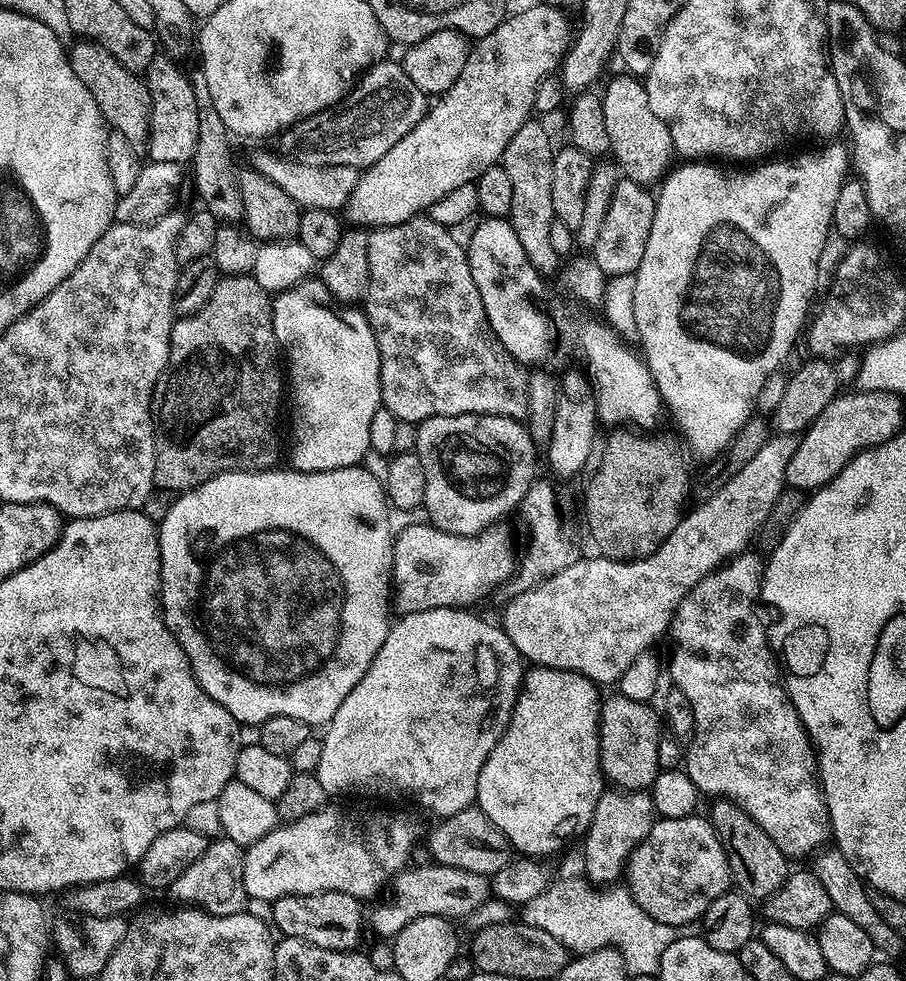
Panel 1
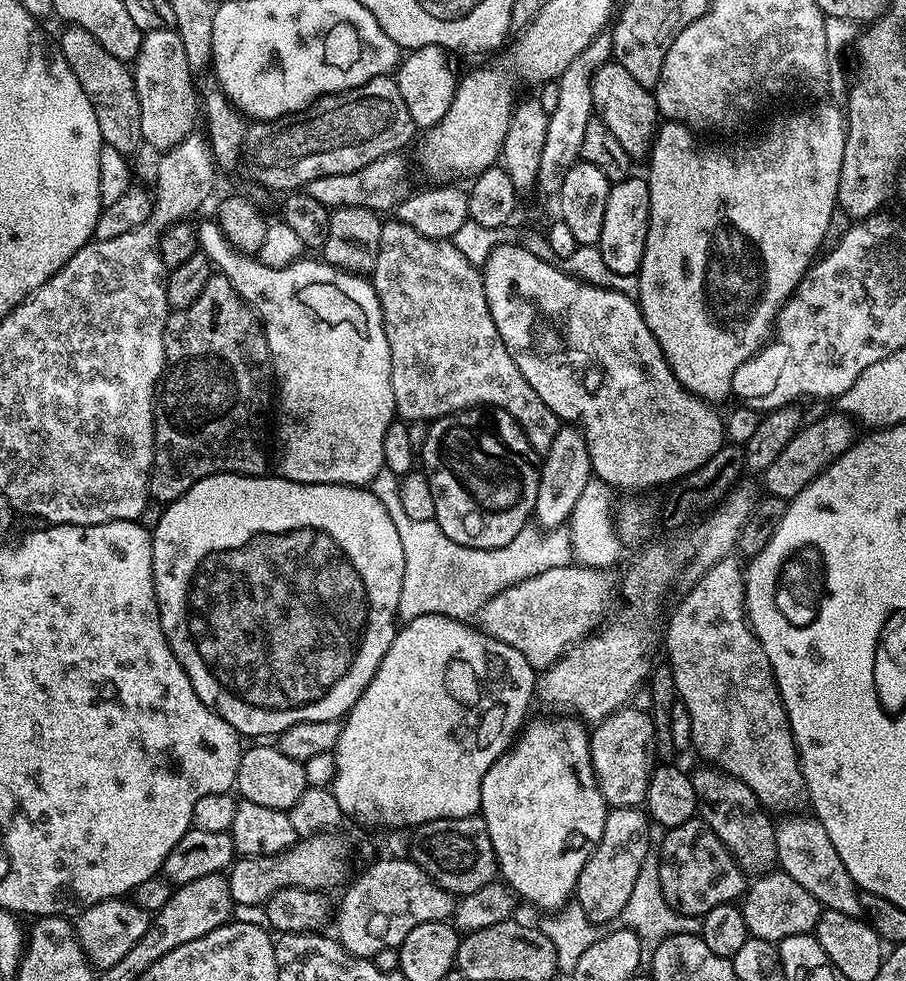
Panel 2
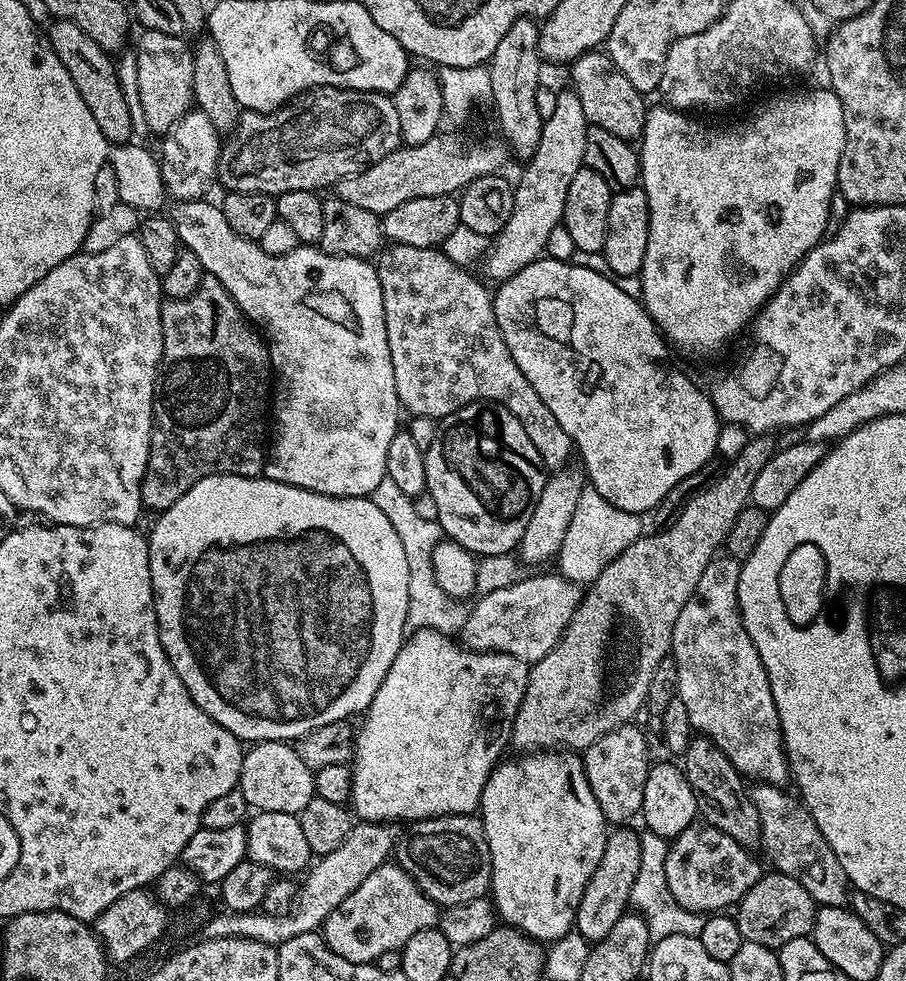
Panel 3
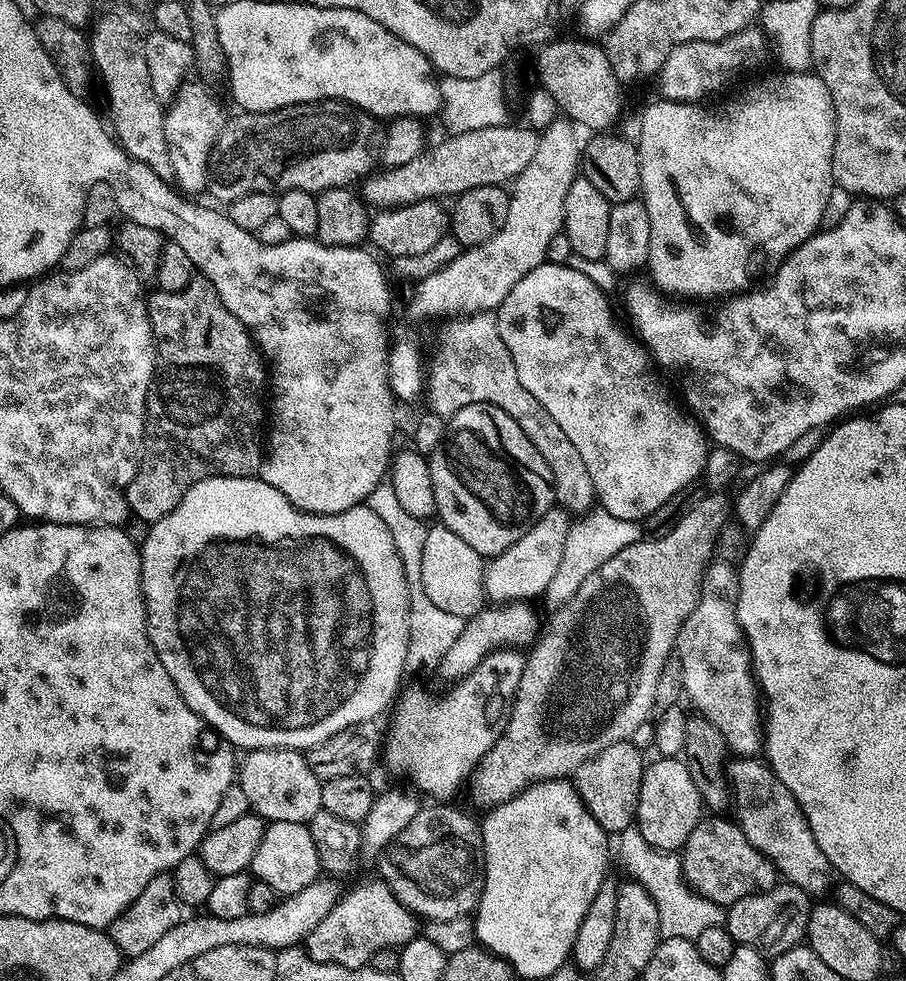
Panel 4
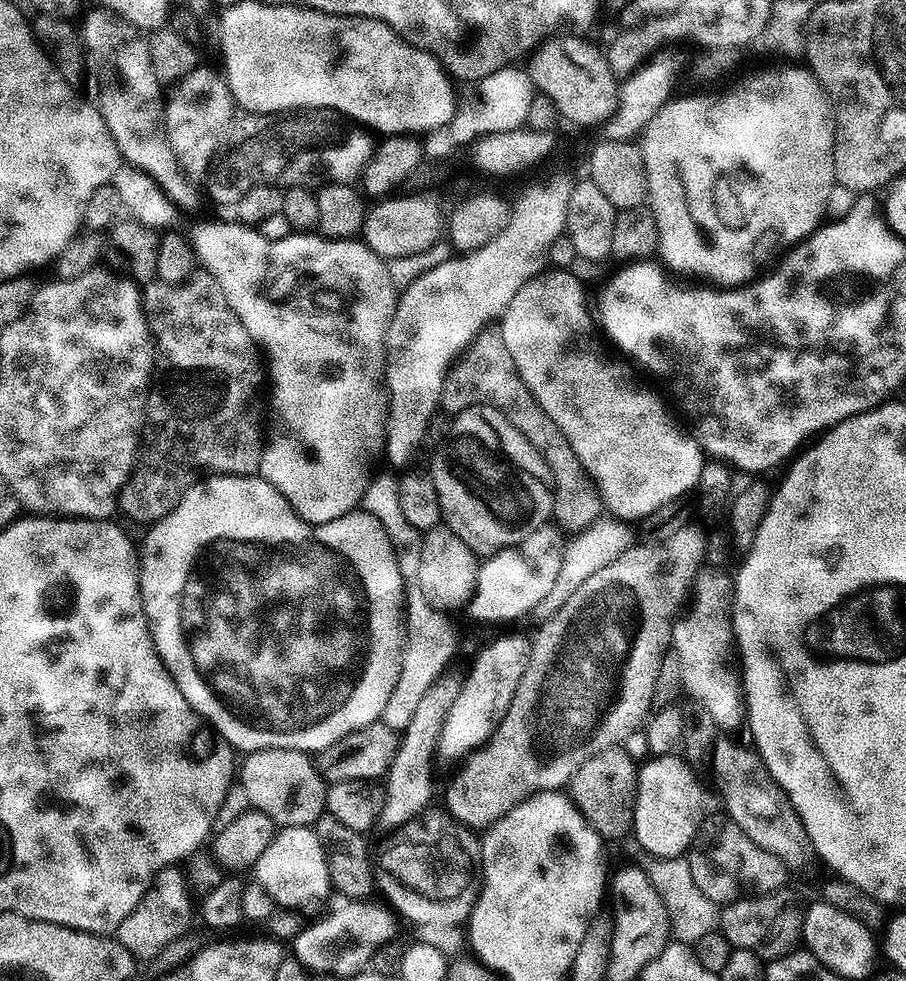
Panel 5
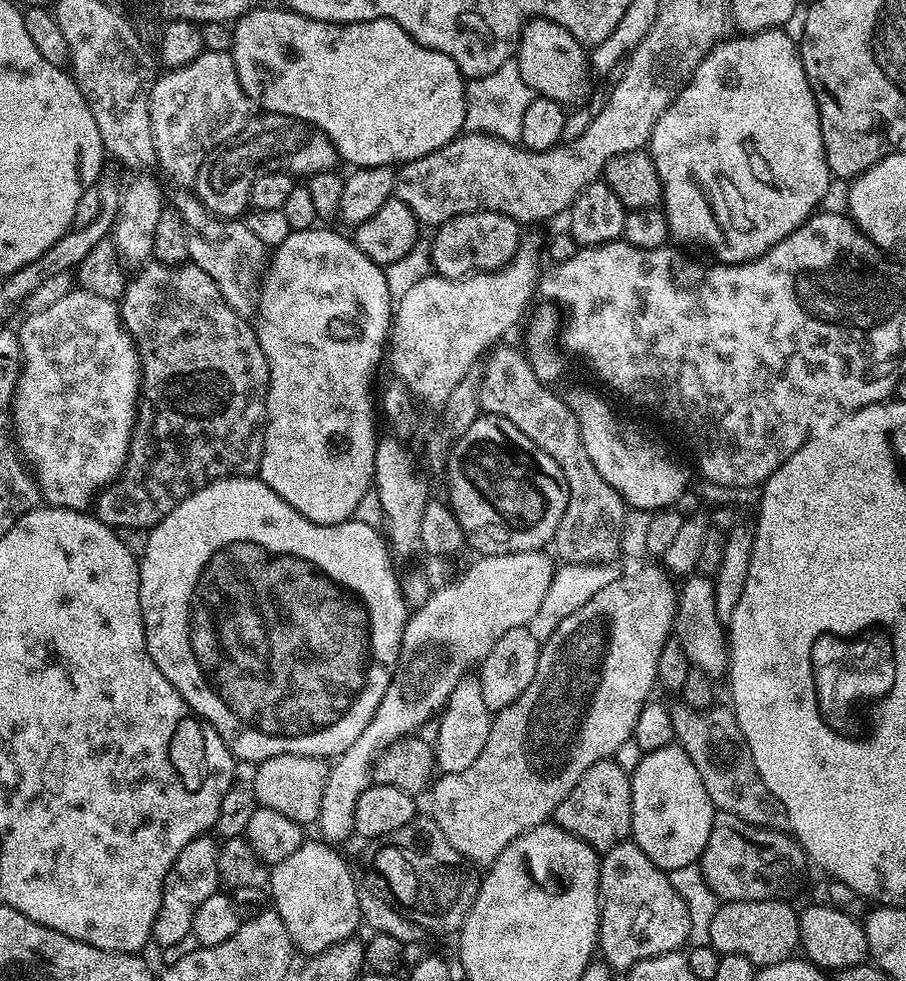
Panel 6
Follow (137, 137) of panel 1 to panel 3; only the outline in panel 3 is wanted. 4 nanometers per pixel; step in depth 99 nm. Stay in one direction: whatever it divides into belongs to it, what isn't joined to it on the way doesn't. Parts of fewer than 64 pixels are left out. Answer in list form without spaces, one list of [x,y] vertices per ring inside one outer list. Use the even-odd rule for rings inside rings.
[[[52,20],[51,26],[52,29],[46,32],[47,43],[62,66],[66,66],[70,78],[74,78],[74,86],[78,86],[78,94],[82,94],[82,102],[90,110],[92,120],[98,122],[101,136],[105,136],[112,146],[129,143],[133,139],[134,129],[113,57],[102,46],[98,46],[94,38],[87,36],[82,26],[74,26],[74,22],[65,20]]]

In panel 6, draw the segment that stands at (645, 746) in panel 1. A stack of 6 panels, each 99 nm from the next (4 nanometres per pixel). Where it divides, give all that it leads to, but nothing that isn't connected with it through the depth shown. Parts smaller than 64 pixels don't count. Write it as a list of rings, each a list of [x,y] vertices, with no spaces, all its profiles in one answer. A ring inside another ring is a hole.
[[[615,759],[598,761],[566,794],[566,798],[556,808],[555,823],[585,840],[591,848],[607,850],[616,844],[625,843],[632,835],[632,778],[624,772]]]

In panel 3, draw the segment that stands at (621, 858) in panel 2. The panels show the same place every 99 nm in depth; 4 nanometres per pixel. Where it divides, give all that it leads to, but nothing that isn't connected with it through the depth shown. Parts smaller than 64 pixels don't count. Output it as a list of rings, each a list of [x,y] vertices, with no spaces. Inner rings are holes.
[[[620,826],[609,831],[608,841],[602,850],[602,858],[590,882],[586,882],[582,902],[576,911],[574,931],[589,942],[606,938],[606,934],[614,930],[618,918],[622,918],[629,911],[634,878],[638,878],[640,865],[640,832],[636,830],[631,832],[630,829],[628,826]]]

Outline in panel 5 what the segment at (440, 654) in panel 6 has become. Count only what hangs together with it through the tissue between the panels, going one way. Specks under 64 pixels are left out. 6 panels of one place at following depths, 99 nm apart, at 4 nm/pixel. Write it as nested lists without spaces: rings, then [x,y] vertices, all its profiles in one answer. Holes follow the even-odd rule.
[[[545,526],[534,530],[514,548],[504,548],[487,557],[476,569],[475,591],[466,603],[466,611],[480,624],[500,624],[503,620],[527,617],[542,602],[557,581],[562,567],[565,539],[561,529]]]

